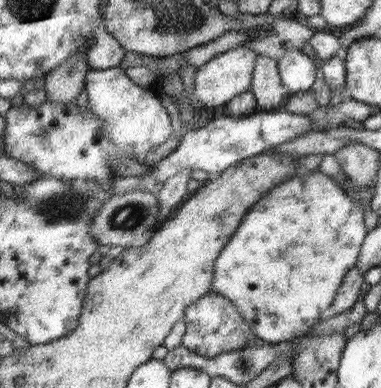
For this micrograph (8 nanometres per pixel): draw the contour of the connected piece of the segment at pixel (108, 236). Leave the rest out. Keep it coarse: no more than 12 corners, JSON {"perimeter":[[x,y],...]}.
{"perimeter":[[157,193],[114,195],[91,221],[99,245],[134,247],[165,219]]}

